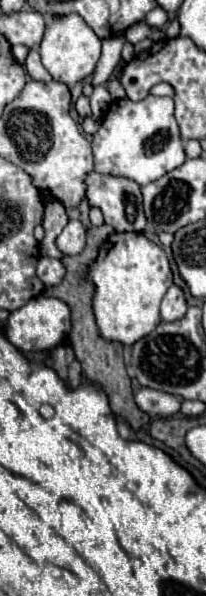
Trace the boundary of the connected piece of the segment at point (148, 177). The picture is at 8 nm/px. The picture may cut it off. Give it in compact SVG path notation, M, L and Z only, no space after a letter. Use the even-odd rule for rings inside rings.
M148 95L142 101L114 101L104 113L98 131L92 135L92 153L94 171L114 177L128 177L138 185L152 183L174 167L180 167L186 153L180 127L174 117L174 99Z

